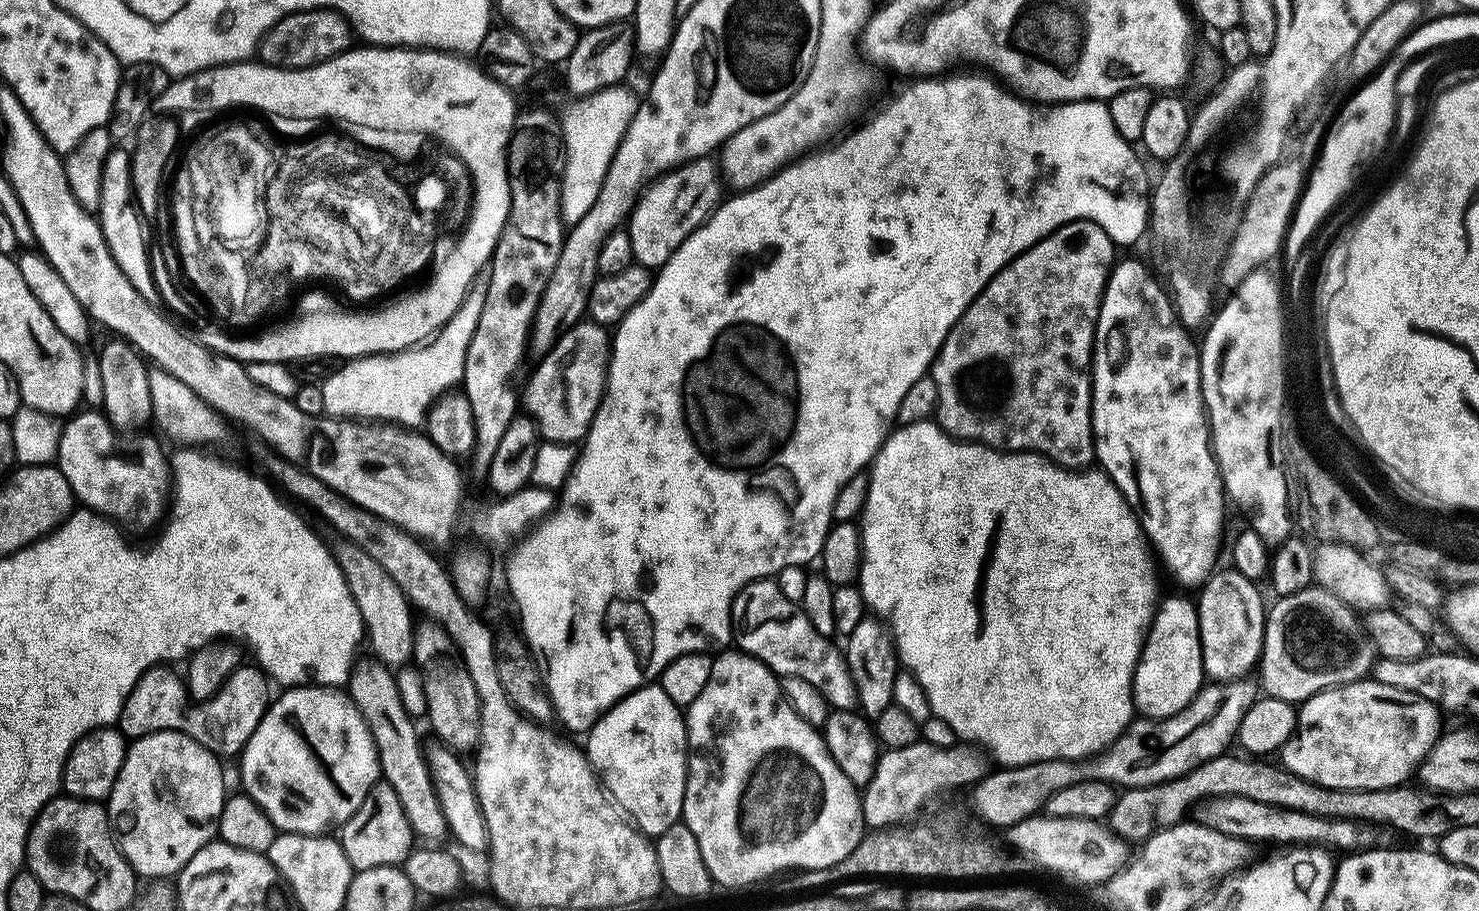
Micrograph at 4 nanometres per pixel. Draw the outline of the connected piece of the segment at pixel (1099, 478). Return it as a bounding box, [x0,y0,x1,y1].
[858,419,1158,768]

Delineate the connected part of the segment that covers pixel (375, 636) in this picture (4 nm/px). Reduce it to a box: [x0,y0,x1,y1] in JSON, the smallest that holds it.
[336,542,415,668]

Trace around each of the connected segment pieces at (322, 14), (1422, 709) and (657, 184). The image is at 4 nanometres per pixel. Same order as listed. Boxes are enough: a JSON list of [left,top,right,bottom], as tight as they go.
[[258,8,354,68],[1280,678,1442,790],[626,158,722,270]]

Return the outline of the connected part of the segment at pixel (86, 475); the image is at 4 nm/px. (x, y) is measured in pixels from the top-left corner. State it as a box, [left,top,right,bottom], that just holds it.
[56,410,170,524]

